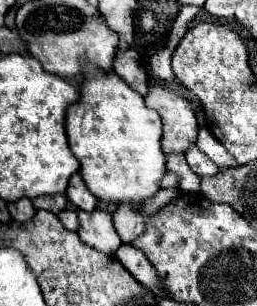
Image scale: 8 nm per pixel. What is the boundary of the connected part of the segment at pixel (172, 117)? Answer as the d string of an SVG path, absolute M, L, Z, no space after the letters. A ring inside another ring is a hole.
M162 85L150 87L144 101L150 109L156 109L160 113L164 125L164 135L162 135L164 153L166 155L172 151L184 153L188 145L192 145L198 137L198 123L192 103L186 97Z

